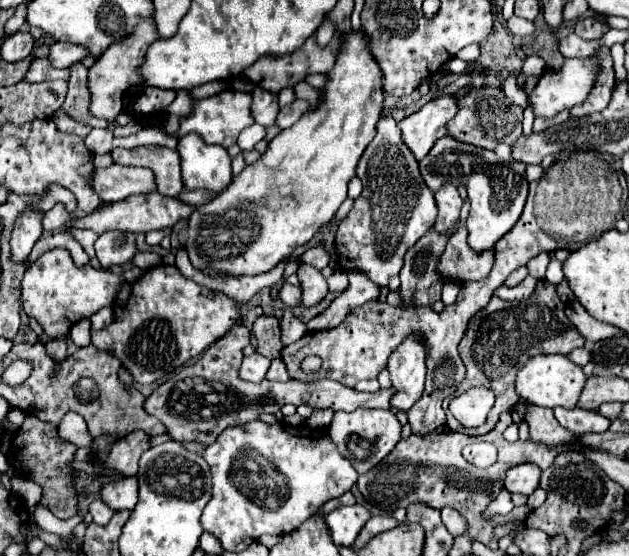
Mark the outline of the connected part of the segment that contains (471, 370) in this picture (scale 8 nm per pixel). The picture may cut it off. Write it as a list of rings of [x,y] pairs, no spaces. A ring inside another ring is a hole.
[[[540,280],[536,286],[536,292],[528,300],[504,302],[500,298],[492,298],[486,304],[486,308],[482,308],[470,320],[468,330],[460,342],[460,356],[466,366],[466,376],[464,376],[462,384],[456,388],[456,392],[442,403],[446,413],[446,426],[452,432],[460,432],[466,436],[480,436],[480,434],[490,432],[496,426],[498,416],[502,412],[512,410],[520,402],[520,396],[514,388],[514,380],[516,380],[518,368],[522,368],[522,364],[526,364],[526,360],[530,360],[538,354],[566,354],[568,356],[574,348],[580,348],[584,344],[584,336],[566,318],[564,310],[566,310],[566,304],[558,298],[556,286],[550,284],[548,280]],[[476,386],[490,388],[496,396],[496,402],[488,414],[488,420],[482,426],[468,430],[450,414],[449,404],[454,396],[460,396],[462,392],[476,388]]]

